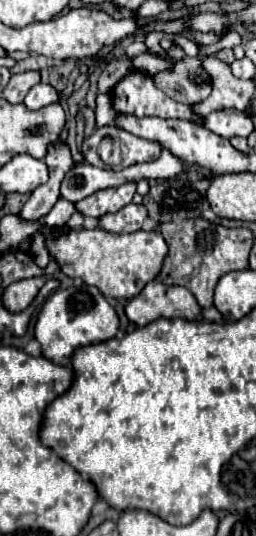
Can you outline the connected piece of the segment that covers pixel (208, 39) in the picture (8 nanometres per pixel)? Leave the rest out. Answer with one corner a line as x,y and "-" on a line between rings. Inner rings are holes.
186,26
186,30
184,30
180,36
192,40
198,48
206,48
206,46
216,44
216,42
218,42
220,38
224,38
226,34
228,34
228,28
224,28
222,32
214,32
214,30
210,30
210,32
198,32
198,30
190,30
190,28

